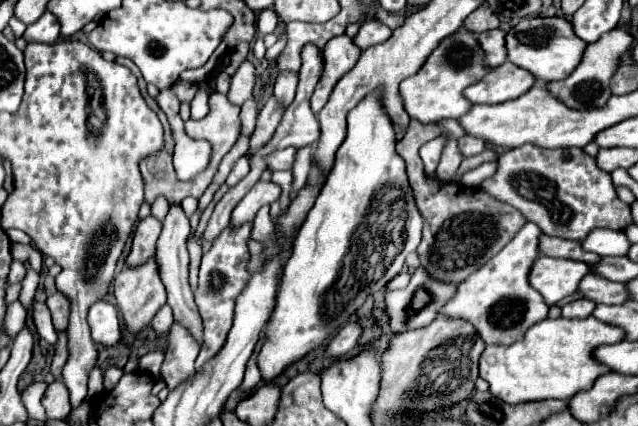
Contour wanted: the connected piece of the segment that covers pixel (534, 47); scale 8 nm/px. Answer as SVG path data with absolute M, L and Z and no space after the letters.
M526 18L520 26L514 26L506 34L508 60L518 68L528 70L538 84L550 84L570 76L580 64L584 48L586 46L582 44L582 40L578 40L578 36L574 36L570 22L566 22L564 18Z

